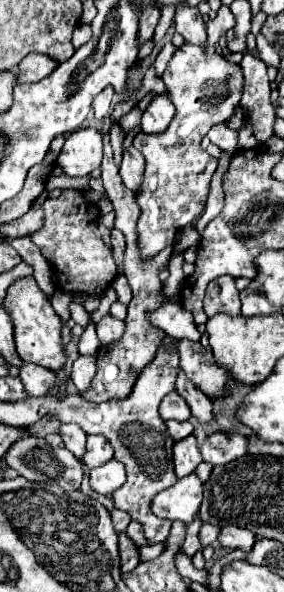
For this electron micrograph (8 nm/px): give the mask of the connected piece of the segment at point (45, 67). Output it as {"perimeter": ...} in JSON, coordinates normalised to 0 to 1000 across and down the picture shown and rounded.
{"perimeter":[[[92,93],[92,100],[77,100],[77,106],[63,110],[63,140],[120,140],[155,133],[162,127],[176,127],[190,120],[190,113],[204,113],[197,103],[176,103],[169,93]]]}

